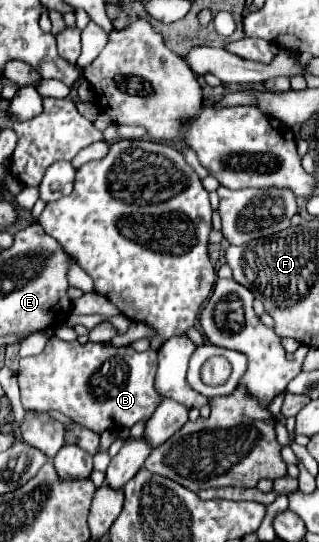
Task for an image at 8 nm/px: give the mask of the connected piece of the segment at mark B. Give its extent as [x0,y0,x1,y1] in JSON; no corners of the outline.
[17,337,159,431]

